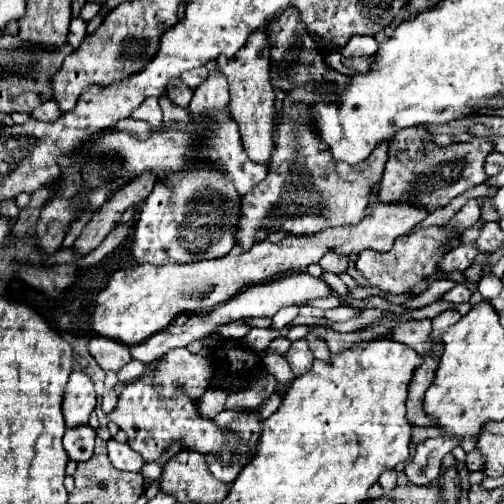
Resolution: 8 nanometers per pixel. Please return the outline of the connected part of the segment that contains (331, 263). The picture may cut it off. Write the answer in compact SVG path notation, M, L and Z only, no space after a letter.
M328 251L322 259L320 259L320 267L324 271L332 271L332 273L342 273L348 267L348 257L346 255L338 255L334 251Z

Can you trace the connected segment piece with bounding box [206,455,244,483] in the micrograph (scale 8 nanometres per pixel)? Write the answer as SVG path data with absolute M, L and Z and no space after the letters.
M206 457L206 461L208 461L208 467L210 467L210 471L212 471L212 475L216 477L216 479L220 479L220 481L224 481L224 483L232 483L236 477L238 477L238 473L240 473L240 469L242 469L242 465L244 465L244 461L238 461L238 463L234 463L232 467L224 467L220 461L216 461L214 457Z

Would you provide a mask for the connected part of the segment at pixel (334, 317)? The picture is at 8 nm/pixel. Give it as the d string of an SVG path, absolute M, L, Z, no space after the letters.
M339 306L335 309L324 311L324 317L332 322L343 322L354 317L354 308L351 306Z

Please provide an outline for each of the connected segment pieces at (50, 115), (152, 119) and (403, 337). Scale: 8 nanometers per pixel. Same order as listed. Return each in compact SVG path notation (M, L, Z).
M46 101L32 111L32 117L38 121L56 121L62 117L62 111L60 111L56 101Z
M150 97L146 99L134 113L132 113L134 119L144 119L150 123L150 127L156 131L162 127L162 111L158 107L158 99L156 97Z
M410 319L390 333L392 339L414 347L418 353L430 357L430 319Z

